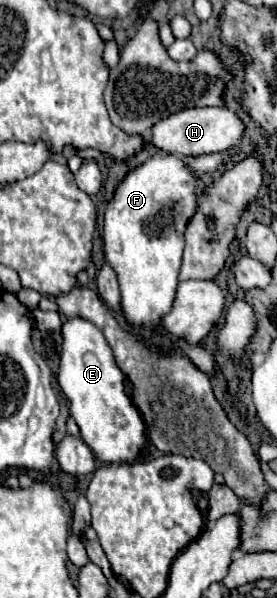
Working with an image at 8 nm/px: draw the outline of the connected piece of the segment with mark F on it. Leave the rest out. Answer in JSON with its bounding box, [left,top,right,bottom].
[102,151,198,333]

